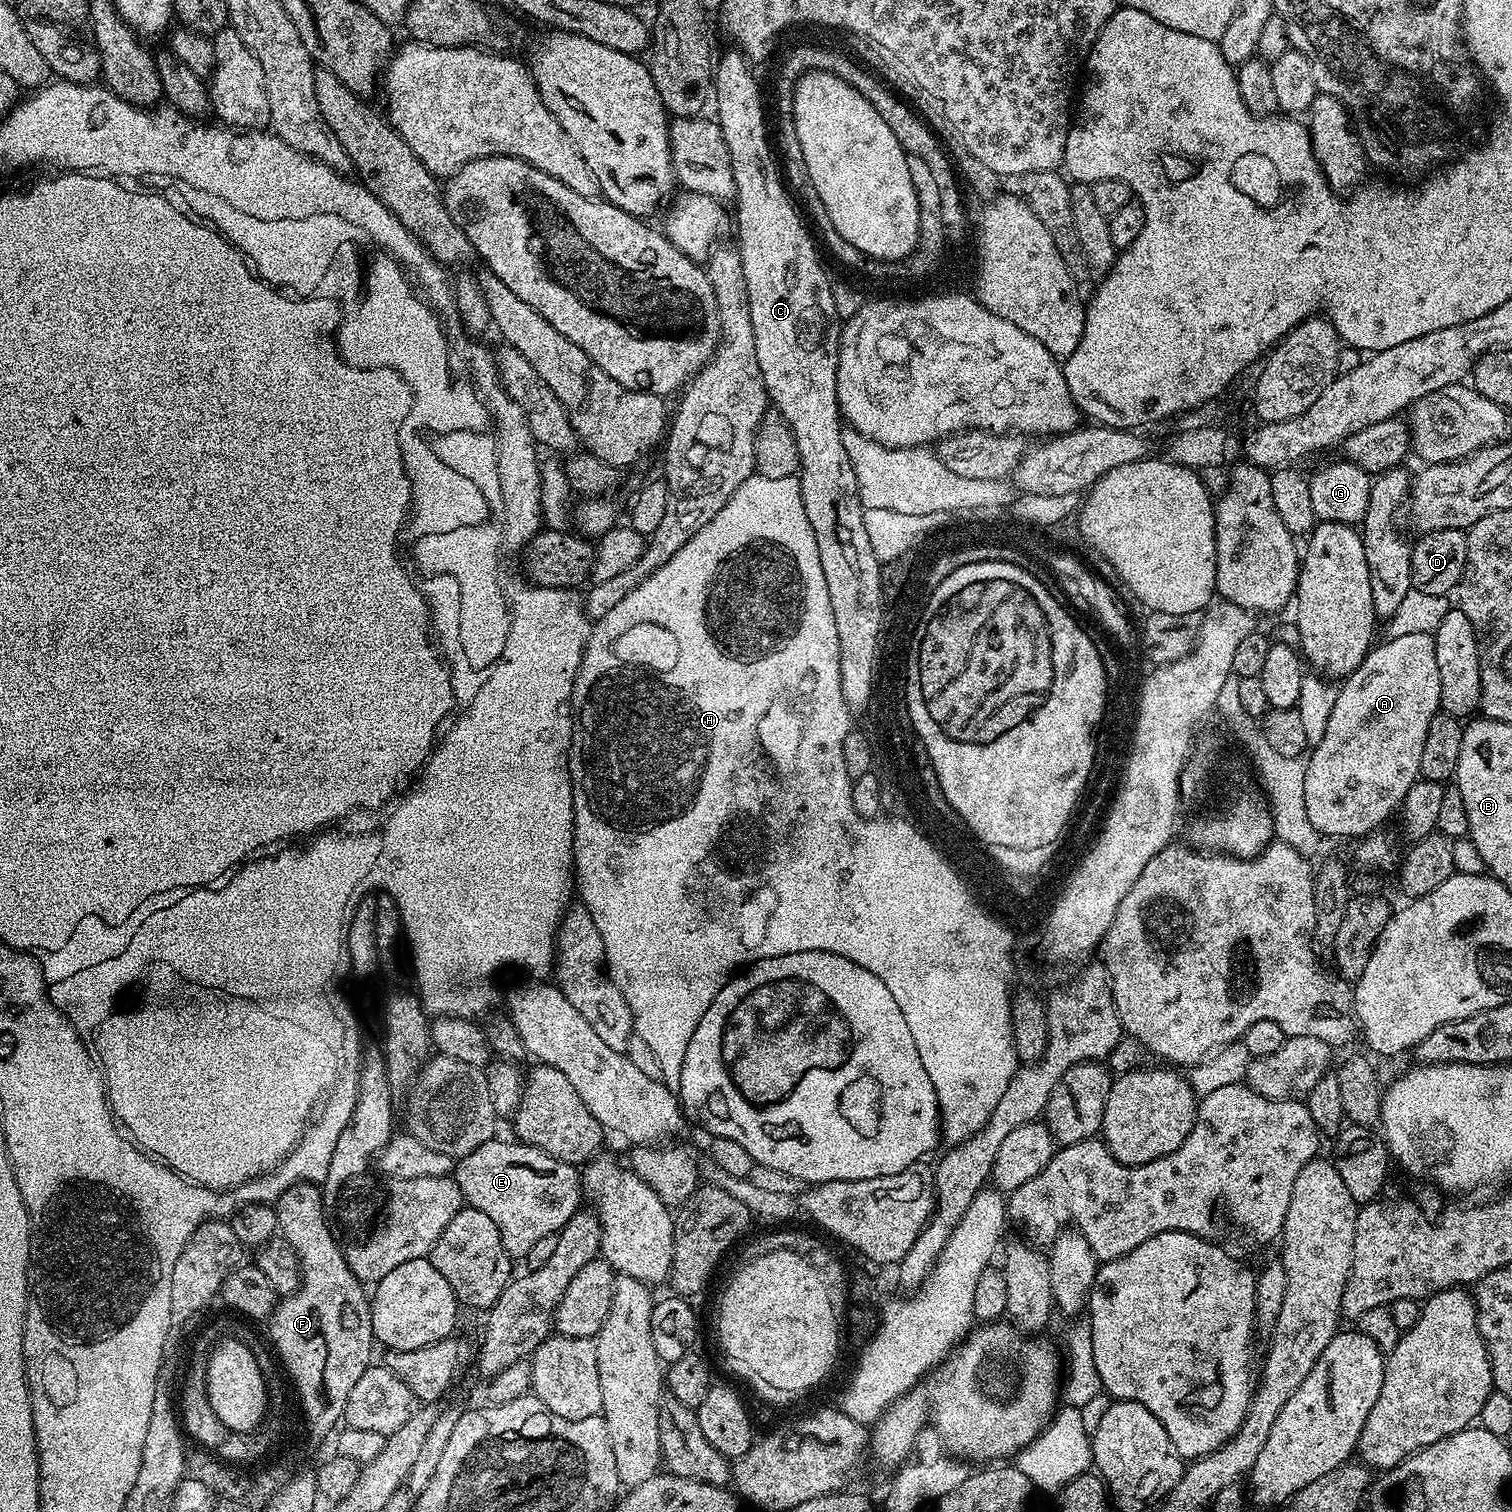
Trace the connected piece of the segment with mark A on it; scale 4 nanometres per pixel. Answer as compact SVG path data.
M1433 633L1402 634L1385 639L1385 644L1377 643L1366 654L1364 661L1357 666L1350 675L1343 677L1336 693L1334 710L1330 710L1330 718L1324 727L1324 733L1319 742L1311 749L1307 757L1306 766L1306 815L1310 817L1310 826L1320 832L1321 837L1328 836L1352 836L1351 838L1363 838L1370 833L1385 827L1391 816L1403 805L1406 798L1406 790L1414 786L1414 782L1420 776L1420 763L1422 762L1422 742L1426 742L1426 726L1430 718L1441 711L1440 707L1440 683L1438 682L1438 658L1436 657L1436 637Z

